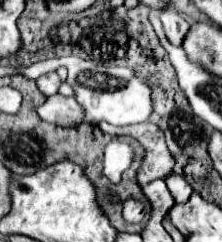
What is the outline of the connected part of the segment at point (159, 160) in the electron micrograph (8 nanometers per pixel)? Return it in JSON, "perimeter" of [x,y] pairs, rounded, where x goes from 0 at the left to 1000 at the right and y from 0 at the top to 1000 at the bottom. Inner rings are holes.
{"perimeter":[[[653,508],[653,624],[662,649],[617,715],[635,773],[653,773],[698,740],[743,740],[752,723],[779,715],[788,682],[788,657],[752,616],[734,541],[689,508]]]}

